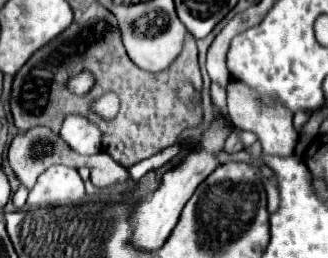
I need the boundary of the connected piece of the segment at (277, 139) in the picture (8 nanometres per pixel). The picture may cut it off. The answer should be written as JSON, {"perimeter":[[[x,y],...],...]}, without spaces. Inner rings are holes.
{"perimeter":[[[231,80],[227,86],[227,106],[229,106],[229,116],[231,116],[233,124],[239,130],[255,132],[265,154],[275,154],[275,156],[291,156],[293,154],[295,144],[299,140],[299,132],[291,124],[293,114],[289,110],[285,110],[277,104],[269,106],[269,108],[263,106],[259,102],[259,98],[253,94],[253,90],[249,90],[245,84],[241,84],[237,80]]]}

